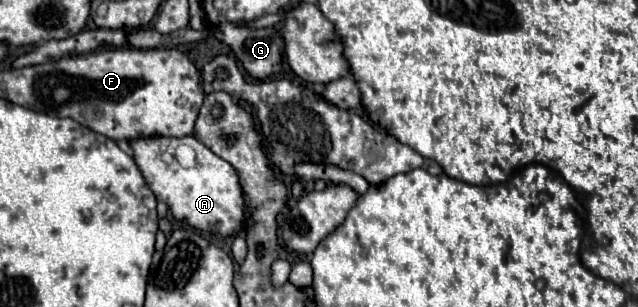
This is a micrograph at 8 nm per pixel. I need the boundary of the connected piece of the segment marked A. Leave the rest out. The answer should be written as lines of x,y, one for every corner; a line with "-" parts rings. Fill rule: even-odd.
194,136
136,138
130,142
130,146
134,148
134,160
146,184
152,188
156,200
168,200
168,206
176,220
182,220
192,228
222,236
234,236
244,228
248,216
236,168
232,168
232,164
228,164
224,158
216,156
210,148
200,144
-
178,146
191,147
198,156
198,164
193,167
180,166
174,158
174,150

